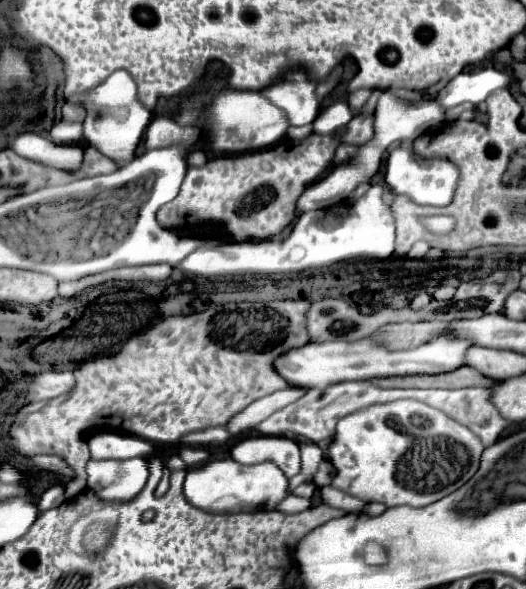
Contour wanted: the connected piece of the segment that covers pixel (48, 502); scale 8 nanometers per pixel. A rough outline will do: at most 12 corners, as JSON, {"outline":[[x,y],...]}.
{"outline":[[55,484],[41,496],[41,512],[63,504],[65,486]]}

